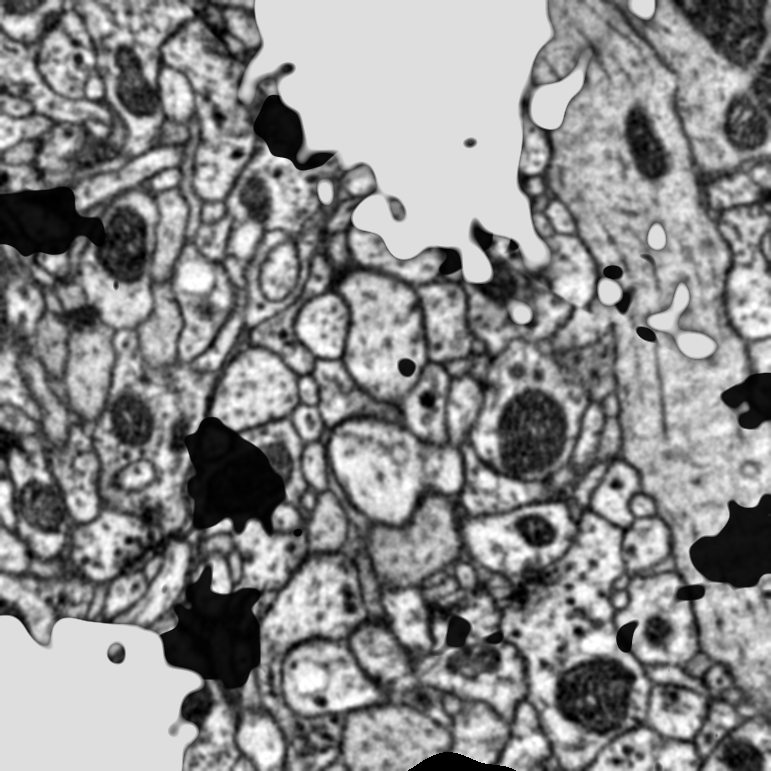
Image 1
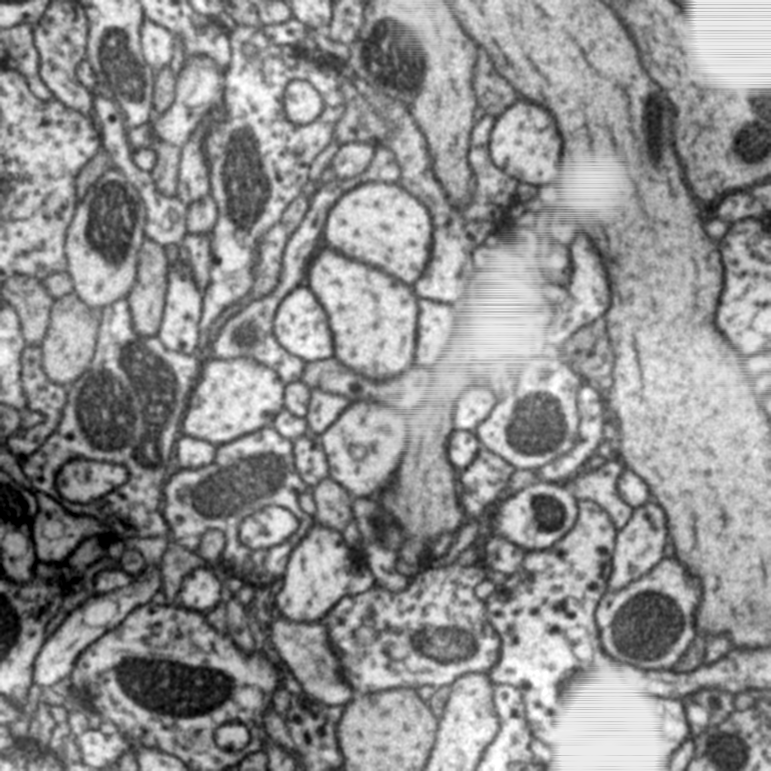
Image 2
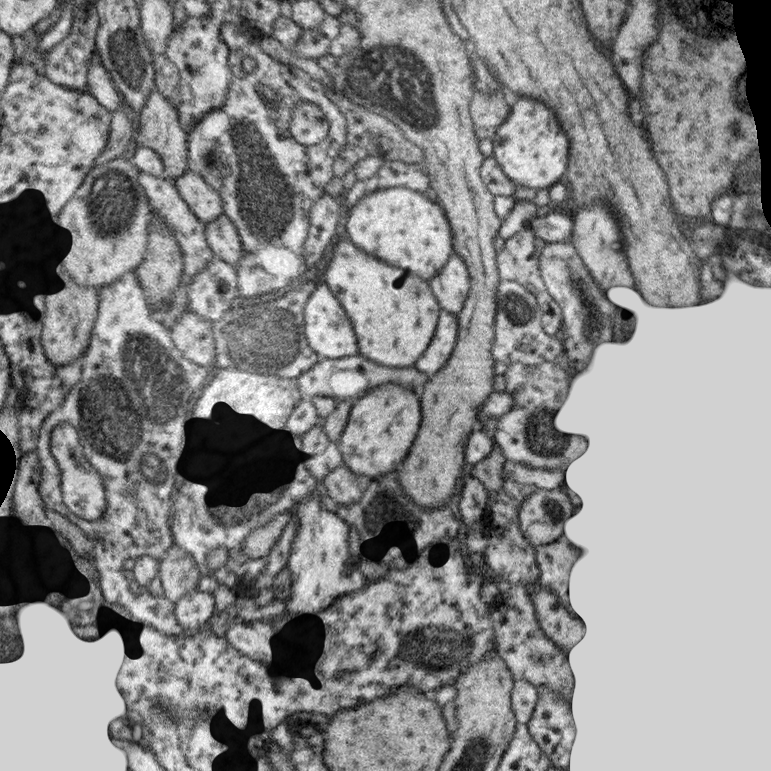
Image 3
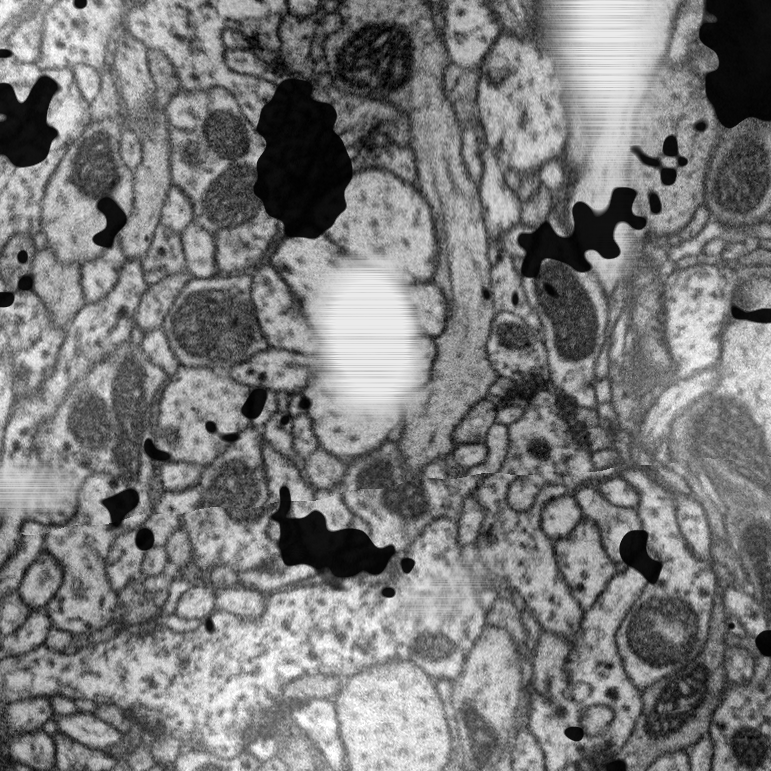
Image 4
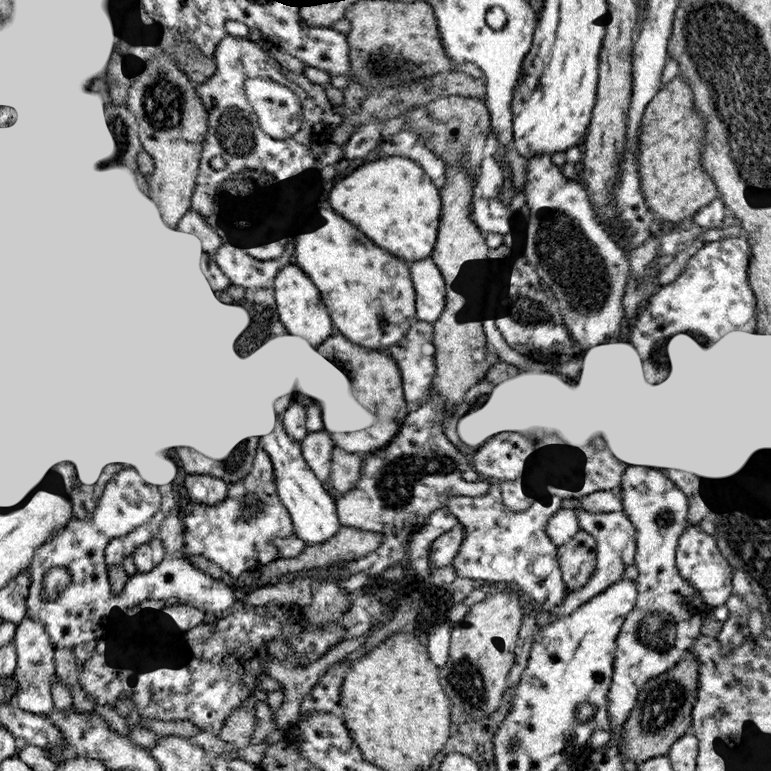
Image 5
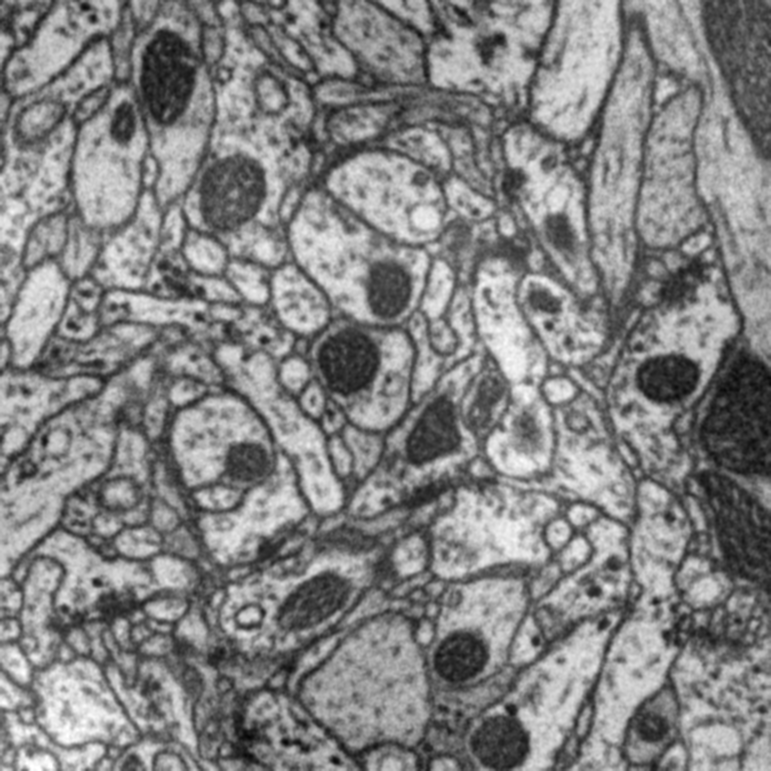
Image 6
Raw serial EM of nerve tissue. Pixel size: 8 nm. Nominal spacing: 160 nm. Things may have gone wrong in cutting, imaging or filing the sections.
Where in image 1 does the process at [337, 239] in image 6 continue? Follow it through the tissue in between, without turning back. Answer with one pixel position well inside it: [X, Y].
[385, 347]

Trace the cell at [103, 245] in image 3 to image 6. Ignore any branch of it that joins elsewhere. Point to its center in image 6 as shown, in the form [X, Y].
[108, 163]

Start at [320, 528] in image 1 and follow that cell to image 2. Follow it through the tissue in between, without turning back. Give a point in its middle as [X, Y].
[334, 509]

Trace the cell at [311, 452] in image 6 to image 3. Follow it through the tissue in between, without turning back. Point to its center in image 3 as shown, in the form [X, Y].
[318, 555]

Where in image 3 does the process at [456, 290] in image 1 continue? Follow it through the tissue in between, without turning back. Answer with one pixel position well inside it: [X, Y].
[440, 351]

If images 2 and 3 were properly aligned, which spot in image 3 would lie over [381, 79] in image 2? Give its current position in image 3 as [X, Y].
[382, 98]

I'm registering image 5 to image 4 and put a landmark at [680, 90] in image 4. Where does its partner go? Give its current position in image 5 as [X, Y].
[685, 79]

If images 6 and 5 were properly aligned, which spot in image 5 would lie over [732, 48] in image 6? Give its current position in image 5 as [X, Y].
[708, 61]

